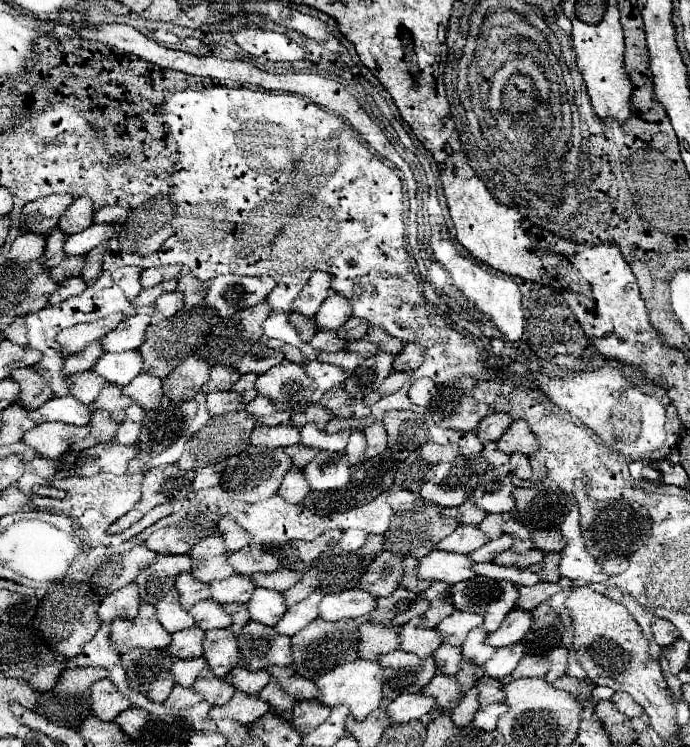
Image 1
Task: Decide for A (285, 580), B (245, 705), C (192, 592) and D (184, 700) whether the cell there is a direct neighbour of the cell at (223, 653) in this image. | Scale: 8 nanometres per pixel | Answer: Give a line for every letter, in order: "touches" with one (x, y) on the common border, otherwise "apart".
A: apart
B: apart
C: apart
D: apart

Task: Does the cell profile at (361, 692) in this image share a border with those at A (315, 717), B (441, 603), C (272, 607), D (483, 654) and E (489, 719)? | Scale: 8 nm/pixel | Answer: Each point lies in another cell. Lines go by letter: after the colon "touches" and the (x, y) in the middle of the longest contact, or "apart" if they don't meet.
A: touches (324, 703)
B: apart
C: apart
D: apart
E: apart

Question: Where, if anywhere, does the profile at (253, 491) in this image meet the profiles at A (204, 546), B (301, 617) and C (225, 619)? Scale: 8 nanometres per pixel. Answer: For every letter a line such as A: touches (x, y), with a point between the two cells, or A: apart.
A: apart
B: apart
C: apart

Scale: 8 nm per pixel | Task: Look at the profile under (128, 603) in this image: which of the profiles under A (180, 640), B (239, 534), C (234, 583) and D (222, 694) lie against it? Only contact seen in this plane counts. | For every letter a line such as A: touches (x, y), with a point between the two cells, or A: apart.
A: apart
B: apart
C: apart
D: apart

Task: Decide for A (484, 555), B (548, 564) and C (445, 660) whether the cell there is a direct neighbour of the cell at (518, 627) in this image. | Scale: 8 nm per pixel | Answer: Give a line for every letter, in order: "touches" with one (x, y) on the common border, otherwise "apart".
A: apart
B: apart
C: apart

